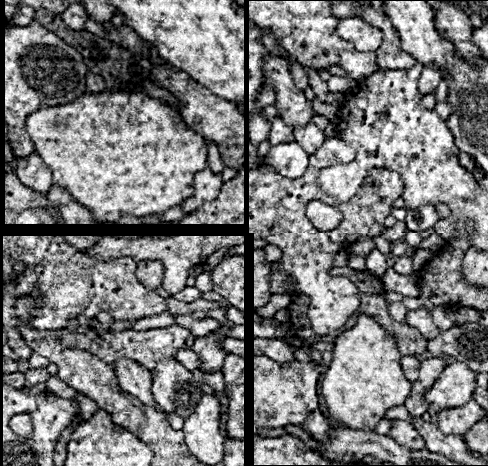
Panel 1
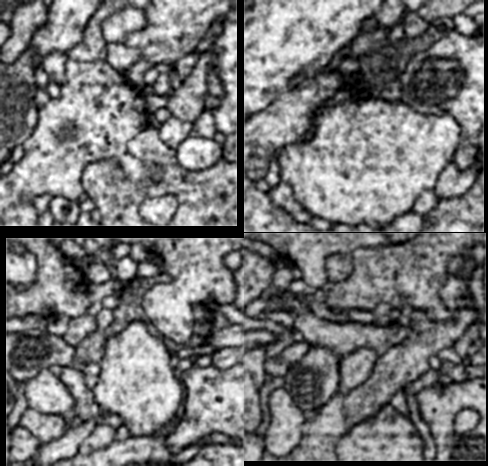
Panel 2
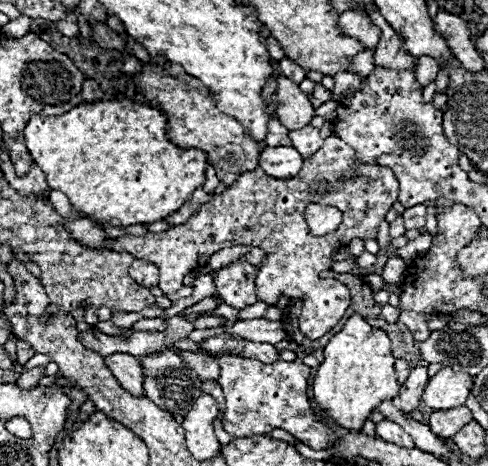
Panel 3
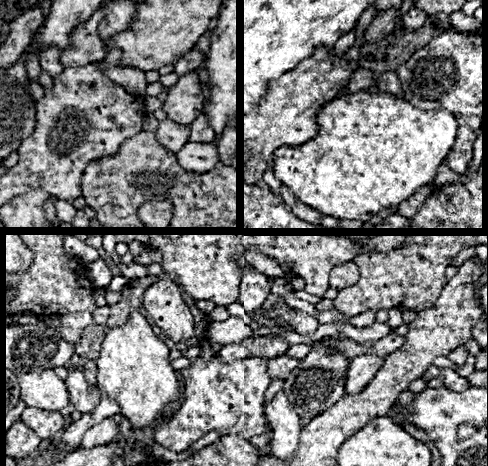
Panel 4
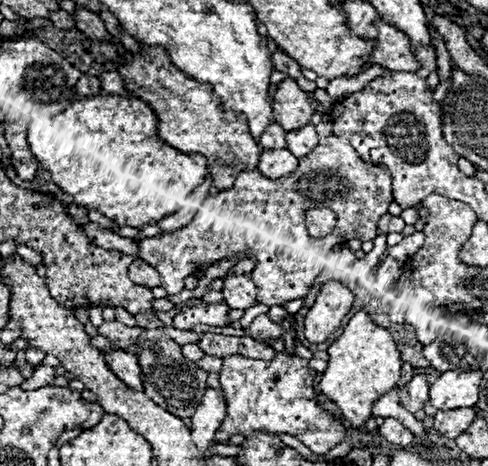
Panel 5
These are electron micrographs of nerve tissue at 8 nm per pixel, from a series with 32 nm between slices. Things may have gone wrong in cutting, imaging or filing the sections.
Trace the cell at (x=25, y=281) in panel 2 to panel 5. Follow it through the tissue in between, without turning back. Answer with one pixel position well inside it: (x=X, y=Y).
(x=483, y=251)

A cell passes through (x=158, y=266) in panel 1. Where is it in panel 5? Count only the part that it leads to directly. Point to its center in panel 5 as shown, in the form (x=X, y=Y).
(x=141, y=273)

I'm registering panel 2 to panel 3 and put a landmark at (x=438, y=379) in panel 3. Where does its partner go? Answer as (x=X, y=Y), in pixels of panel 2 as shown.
(x=54, y=384)

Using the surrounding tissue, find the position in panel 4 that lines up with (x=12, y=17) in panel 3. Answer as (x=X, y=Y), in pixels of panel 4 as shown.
(x=469, y=12)

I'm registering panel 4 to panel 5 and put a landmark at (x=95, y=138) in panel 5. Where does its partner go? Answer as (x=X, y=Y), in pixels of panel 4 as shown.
(x=382, y=133)

